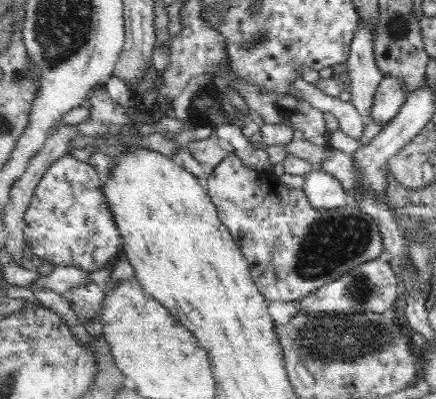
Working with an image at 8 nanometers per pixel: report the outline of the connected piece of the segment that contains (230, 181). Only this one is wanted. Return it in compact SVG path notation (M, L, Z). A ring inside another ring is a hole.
M235 153L228 154L213 168L205 187L218 209L218 216L236 239L246 257L251 277L260 293L272 307L279 302L299 301L340 278L358 265L386 256L378 225L369 214L362 214L356 205L335 209L318 209L309 204L302 188L291 188L282 183L282 196L276 193L279 176L271 170L262 171L244 165Z

